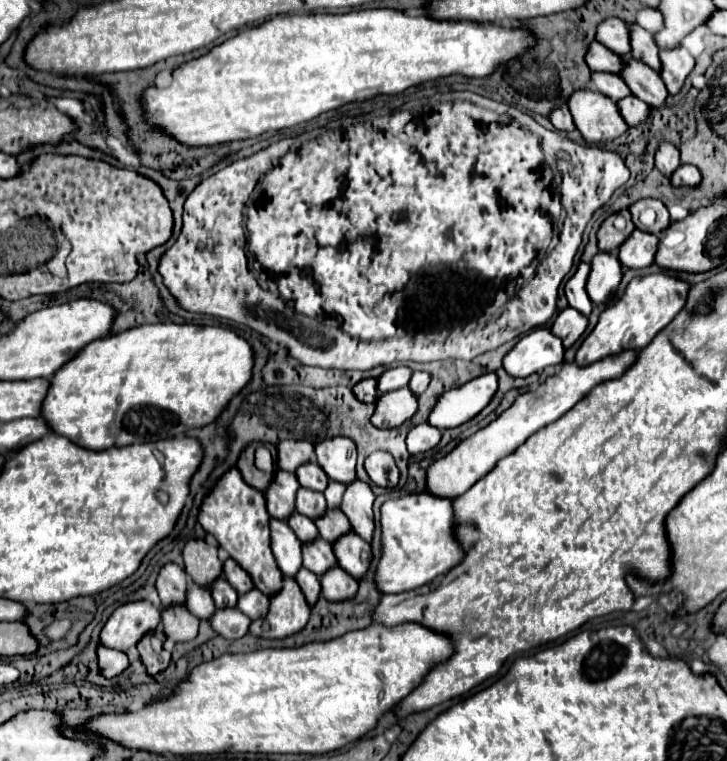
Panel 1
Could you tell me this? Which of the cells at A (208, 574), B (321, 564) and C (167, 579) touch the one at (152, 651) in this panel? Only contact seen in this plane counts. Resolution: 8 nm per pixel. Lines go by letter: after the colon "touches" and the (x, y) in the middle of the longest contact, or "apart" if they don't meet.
A: apart
B: apart
C: apart

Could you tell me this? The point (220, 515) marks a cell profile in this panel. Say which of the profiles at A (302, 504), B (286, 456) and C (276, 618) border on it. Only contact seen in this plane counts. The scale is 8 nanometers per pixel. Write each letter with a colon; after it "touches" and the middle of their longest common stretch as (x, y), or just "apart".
A: apart
B: apart
C: touches (280, 588)

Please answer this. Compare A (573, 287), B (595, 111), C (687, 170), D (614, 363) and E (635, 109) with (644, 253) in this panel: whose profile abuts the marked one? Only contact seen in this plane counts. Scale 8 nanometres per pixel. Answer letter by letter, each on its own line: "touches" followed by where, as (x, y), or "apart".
A: apart
B: apart
C: apart
D: apart
E: apart

